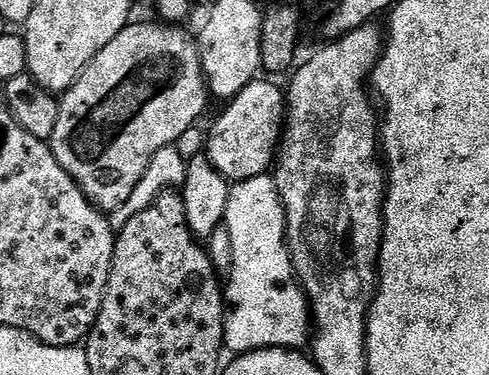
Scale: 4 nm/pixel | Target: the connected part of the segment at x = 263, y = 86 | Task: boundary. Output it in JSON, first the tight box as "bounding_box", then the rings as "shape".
{"bounding_box":[205,78,287,183],"shape":[[[258,78],[249,83],[224,107],[225,112],[209,134],[205,154],[212,165],[232,183],[264,175],[274,163],[283,134],[287,102],[282,87],[280,90],[271,82],[274,81]]]}

